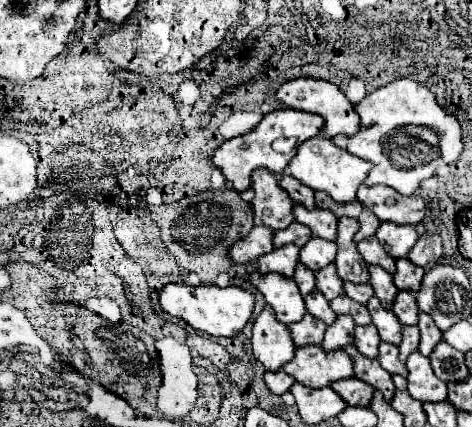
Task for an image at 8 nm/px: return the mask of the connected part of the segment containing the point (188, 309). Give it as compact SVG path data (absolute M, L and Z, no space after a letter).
M167 284L159 292L159 306L165 314L185 320L197 332L211 336L235 336L243 330L253 312L253 294L237 286L185 286L185 284Z

